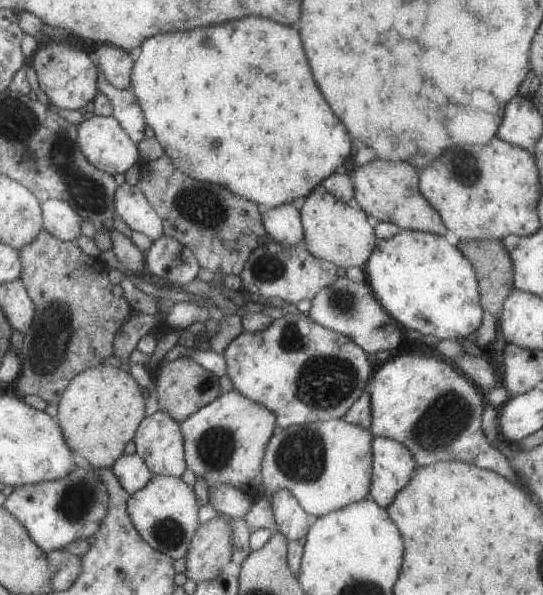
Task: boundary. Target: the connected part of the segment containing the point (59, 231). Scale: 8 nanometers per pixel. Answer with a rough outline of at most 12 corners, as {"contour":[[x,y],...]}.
{"contour":[[64,200],[41,202],[43,229],[75,242],[83,219]]}

